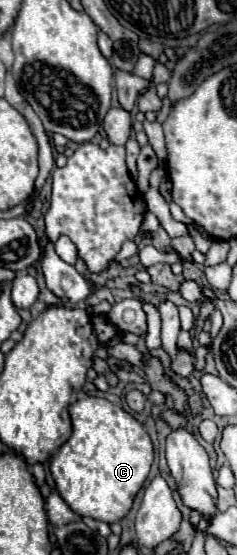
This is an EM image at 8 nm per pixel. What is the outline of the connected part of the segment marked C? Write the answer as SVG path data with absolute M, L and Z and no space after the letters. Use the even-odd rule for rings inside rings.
M87 396L69 406L73 434L51 456L49 470L55 480L55 490L79 516L89 516L101 522L117 522L127 516L133 498L143 488L151 464L153 444L145 428L127 414L121 406L105 398Z

